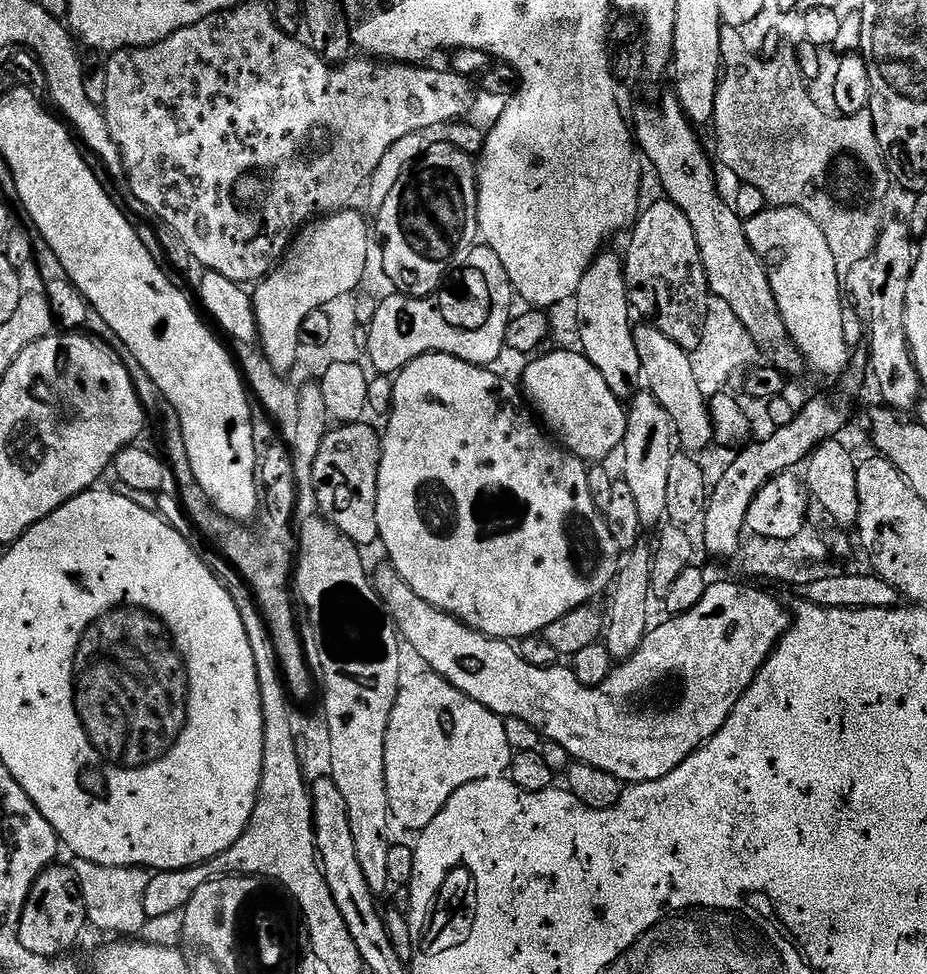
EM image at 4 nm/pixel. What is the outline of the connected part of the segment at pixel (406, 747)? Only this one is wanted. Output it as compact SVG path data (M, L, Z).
M431 670L408 679L400 685L386 730L384 761L388 811L391 819L395 823L397 820L402 827L423 830L436 822L436 816L444 809L448 799L462 786L503 777L512 767L514 753L506 740L504 720L486 706L480 705Z

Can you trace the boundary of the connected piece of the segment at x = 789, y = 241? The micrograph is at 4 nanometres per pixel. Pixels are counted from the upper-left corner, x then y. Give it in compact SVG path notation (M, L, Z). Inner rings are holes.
M768 206L744 226L750 246L768 270L770 286L776 295L782 322L788 337L802 353L809 369L824 376L840 378L848 368L850 349L842 334L842 314L845 305L840 302L842 278L834 266L834 254L826 243L826 234L806 214L797 208Z

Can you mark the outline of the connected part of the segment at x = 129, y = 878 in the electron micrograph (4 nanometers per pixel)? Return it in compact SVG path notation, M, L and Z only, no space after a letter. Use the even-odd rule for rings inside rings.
M73 859L70 864L76 887L84 900L84 915L87 923L100 932L121 932L128 938L131 932L140 934L148 920L144 899L149 873L142 868L115 868L98 866L89 860Z

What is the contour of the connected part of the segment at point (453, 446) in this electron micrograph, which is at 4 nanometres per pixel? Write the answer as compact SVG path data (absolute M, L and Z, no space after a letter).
M430 352L427 356L412 360L395 373L392 407L387 417L388 429L383 429L382 432L376 513L380 531L379 543L384 544L388 551L387 563L413 588L418 597L430 606L455 616L484 636L505 642L519 642L525 636L543 633L546 626L558 622L558 618L570 614L570 610L592 604L595 596L602 595L604 591L605 595L613 587L616 567L620 564L622 553L614 542L614 534L610 534L603 515L596 511L594 501L590 498L585 461L579 460L559 443L549 439L537 417L530 411L521 389L517 385L515 388L508 380L500 381L492 371L488 366L468 364L465 360L441 352Z

